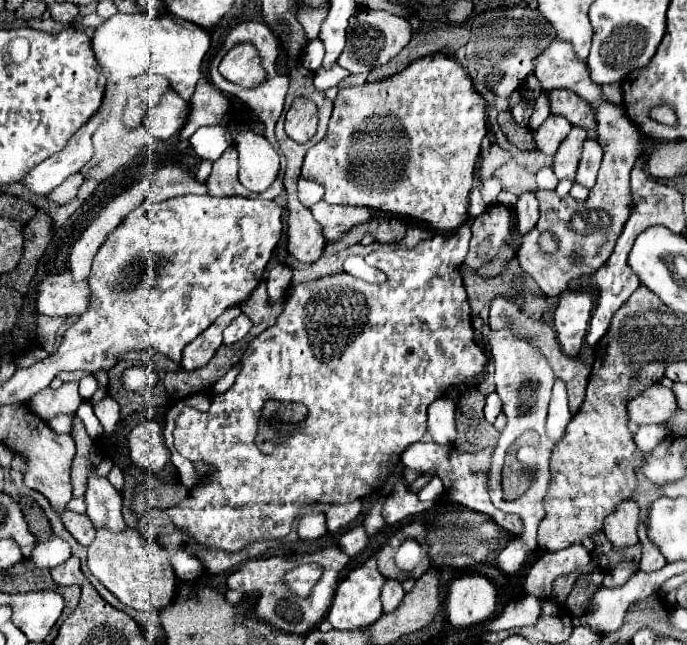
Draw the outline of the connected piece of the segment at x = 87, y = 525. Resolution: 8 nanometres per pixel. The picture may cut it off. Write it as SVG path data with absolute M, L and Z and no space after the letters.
M66 511L62 515L62 523L64 527L70 531L70 535L80 541L80 545L88 547L92 541L94 541L94 535L96 535L96 529L92 527L88 515L80 515L80 513L74 513L74 511Z

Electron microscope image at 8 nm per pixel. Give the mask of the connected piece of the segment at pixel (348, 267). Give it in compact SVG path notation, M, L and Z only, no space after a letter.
M360 256L348 257L343 264L343 268L348 274L368 283L380 284L387 279L385 273L369 266Z

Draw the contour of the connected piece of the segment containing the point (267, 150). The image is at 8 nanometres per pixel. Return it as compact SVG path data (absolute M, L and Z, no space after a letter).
M232 121L228 129L240 155L240 183L254 193L266 191L280 171L278 153L274 151L270 141L256 137L250 129L238 125L236 121Z

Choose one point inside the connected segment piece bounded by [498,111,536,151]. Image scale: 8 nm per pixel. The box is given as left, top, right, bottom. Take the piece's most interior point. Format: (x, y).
(520, 136)

